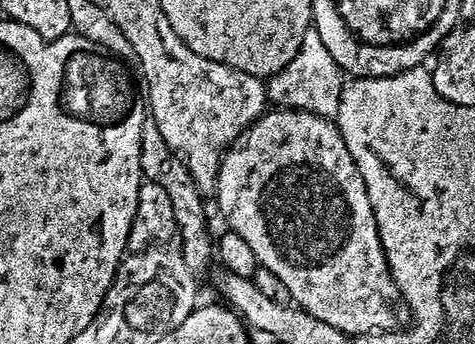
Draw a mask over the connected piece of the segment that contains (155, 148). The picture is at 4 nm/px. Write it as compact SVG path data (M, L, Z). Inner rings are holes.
M145 122L141 125L139 162L142 177L155 182L168 195L175 213L177 236L179 241L181 240L179 251L187 270L194 274L200 274L201 271L204 273L207 265L214 259L215 240L212 235L209 237L209 224L205 221L205 204L201 201L204 200L203 194L195 186L187 166L179 157L173 155L167 142L163 142L163 134L159 134L159 126L155 126L152 122Z

